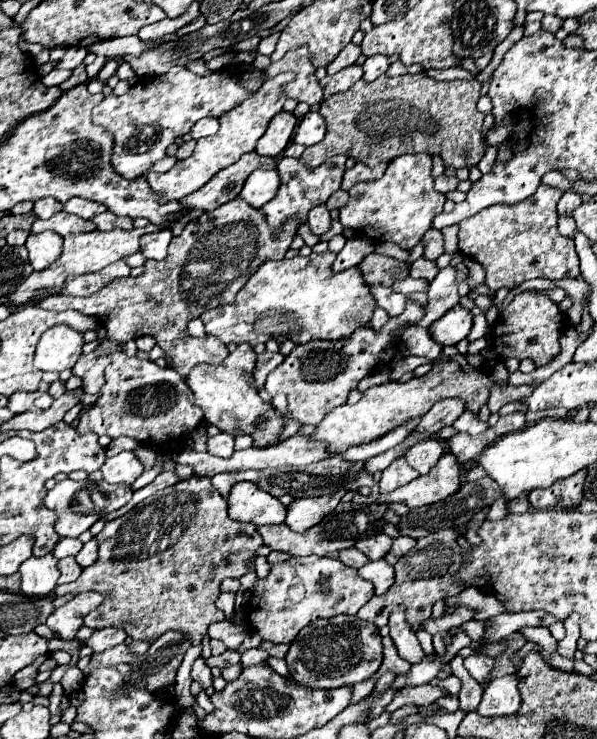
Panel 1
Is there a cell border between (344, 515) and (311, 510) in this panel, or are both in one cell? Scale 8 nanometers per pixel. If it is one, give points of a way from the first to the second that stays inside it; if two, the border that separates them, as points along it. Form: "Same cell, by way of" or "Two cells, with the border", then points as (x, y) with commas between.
Two cells, with the border (285, 522), (292, 531), (304, 533), (310, 527), (321, 523), (322, 519), (325, 519), (326, 515), (330, 515), (332, 511), (335, 511), (341, 502)

